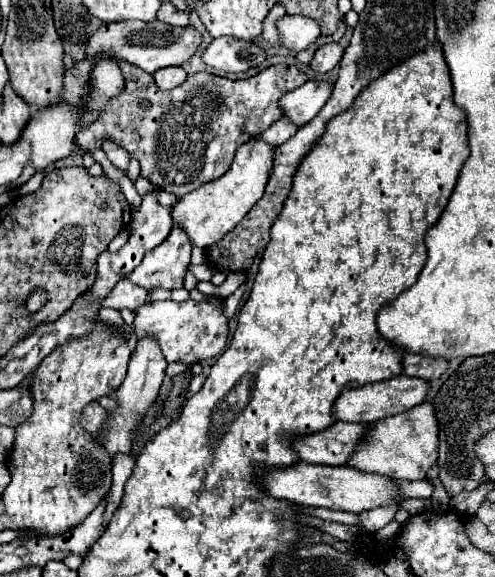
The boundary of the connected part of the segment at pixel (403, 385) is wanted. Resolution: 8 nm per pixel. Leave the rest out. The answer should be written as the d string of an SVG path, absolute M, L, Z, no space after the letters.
M394 376L390 380L366 384L360 388L348 388L344 394L340 394L332 406L332 418L342 422L356 422L356 424L372 424L376 420L400 414L408 408L414 408L424 402L424 396L428 394L428 382L420 378L404 378Z

